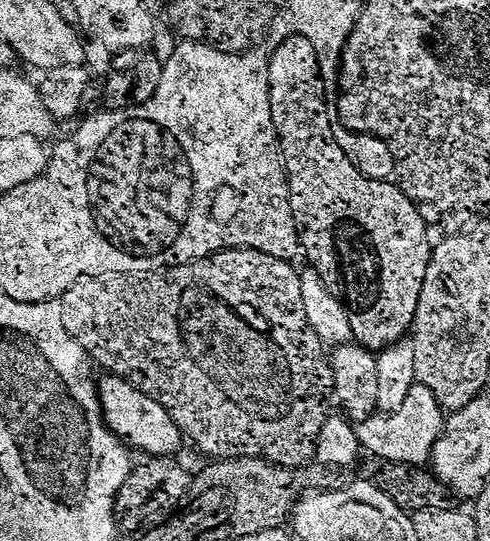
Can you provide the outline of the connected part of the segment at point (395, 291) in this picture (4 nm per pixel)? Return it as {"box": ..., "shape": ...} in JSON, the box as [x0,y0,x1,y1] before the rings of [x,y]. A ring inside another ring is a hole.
{"box":[270,36,433,353],"shape":[[[297,36],[277,49],[270,63],[270,89],[274,125],[279,133],[280,150],[290,185],[291,208],[295,214],[295,222],[299,224],[302,242],[306,250],[307,247],[311,250],[315,271],[323,275],[322,285],[343,303],[349,302],[351,283],[345,255],[351,257],[349,251],[355,247],[353,257],[363,259],[363,271],[369,273],[369,279],[375,279],[375,295],[373,317],[351,317],[354,336],[360,344],[375,353],[402,343],[414,328],[433,252],[433,242],[431,243],[431,235],[427,232],[427,223],[423,220],[424,212],[420,204],[410,199],[403,192],[403,188],[394,182],[370,179],[362,175],[340,147],[338,140],[334,137],[332,139],[333,113],[332,110],[330,113],[325,97],[327,88],[321,75],[317,51],[309,39]],[[361,251],[365,253],[365,257],[359,257]]]}

